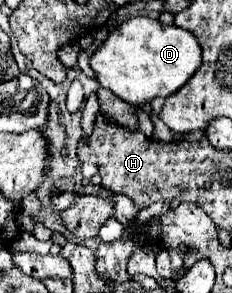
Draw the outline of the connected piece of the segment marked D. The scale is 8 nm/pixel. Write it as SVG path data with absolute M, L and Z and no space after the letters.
M135 16L109 32L109 38L91 56L93 78L129 104L145 104L153 98L167 98L177 92L199 68L201 48L195 36L177 26L163 26L159 20Z

